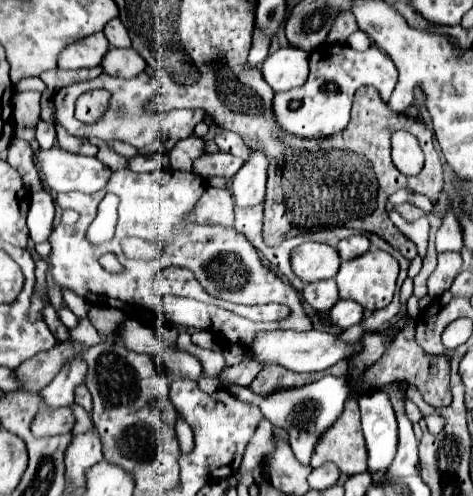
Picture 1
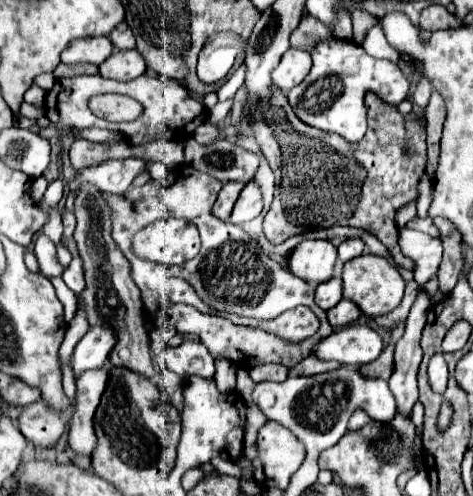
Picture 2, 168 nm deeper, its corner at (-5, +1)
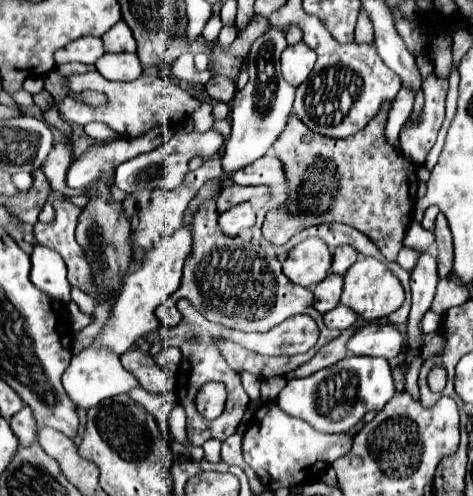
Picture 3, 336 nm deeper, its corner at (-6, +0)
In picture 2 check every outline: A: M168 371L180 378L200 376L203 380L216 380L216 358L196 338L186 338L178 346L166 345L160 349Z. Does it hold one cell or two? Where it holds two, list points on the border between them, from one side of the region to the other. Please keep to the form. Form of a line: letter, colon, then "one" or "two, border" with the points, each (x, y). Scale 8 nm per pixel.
A: one

